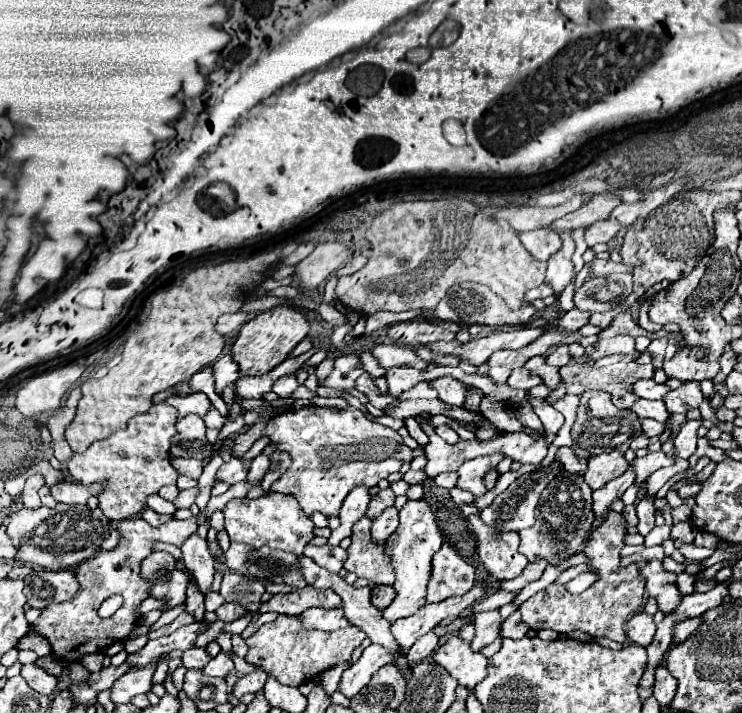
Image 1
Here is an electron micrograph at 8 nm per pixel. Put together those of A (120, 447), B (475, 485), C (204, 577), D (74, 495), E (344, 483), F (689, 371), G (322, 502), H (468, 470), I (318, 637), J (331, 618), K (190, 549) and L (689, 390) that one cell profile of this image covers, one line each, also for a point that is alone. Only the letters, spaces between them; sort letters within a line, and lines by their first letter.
A
B H
C K
D
E G
F
I
J
L

